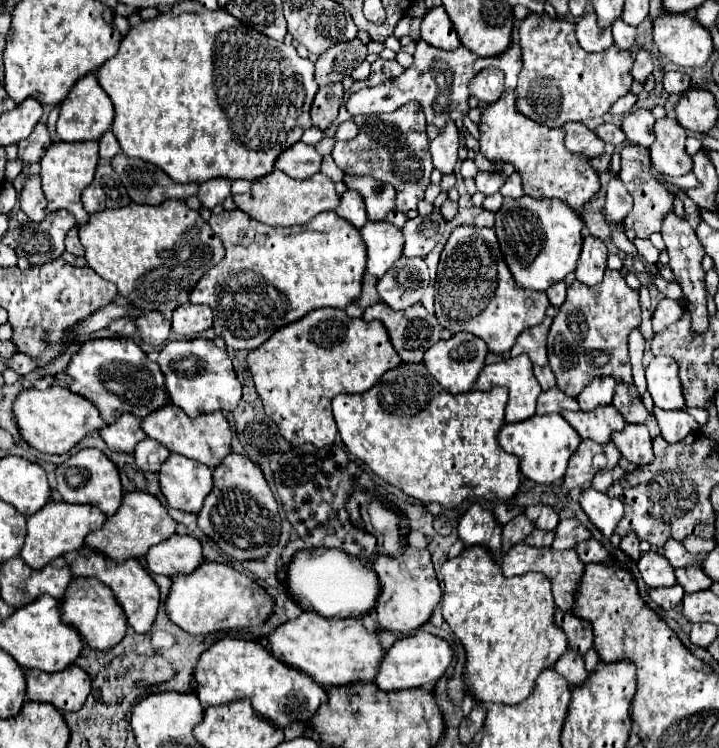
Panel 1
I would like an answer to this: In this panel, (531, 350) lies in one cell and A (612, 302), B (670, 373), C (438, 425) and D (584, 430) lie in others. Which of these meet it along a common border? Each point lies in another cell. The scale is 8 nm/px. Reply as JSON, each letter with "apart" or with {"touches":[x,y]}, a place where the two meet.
{"A":{"touches":[546,342]},"B":"apart","C":"apart","D":"apart"}

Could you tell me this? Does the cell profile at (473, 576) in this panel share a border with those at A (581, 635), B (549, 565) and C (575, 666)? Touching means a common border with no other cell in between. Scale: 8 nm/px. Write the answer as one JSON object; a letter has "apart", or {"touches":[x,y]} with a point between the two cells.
{"A":{"touches":[560,629]},"B":{"touches":[528,572]},"C":{"touches":[559,657]}}

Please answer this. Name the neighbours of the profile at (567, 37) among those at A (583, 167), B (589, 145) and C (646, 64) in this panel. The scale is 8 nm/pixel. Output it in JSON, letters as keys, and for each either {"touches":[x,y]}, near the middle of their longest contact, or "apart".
{"A":{"touches":[529,117]},"B":{"touches":[571,121]},"C":{"touches":[631,69]}}

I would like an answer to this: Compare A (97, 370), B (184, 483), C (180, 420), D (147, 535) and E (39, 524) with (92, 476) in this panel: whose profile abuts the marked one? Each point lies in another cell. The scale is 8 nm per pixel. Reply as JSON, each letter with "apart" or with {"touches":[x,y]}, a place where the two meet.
{"A":"apart","B":"apart","C":"apart","D":{"touches":[118,506]},"E":{"touches":[86,504]}}

